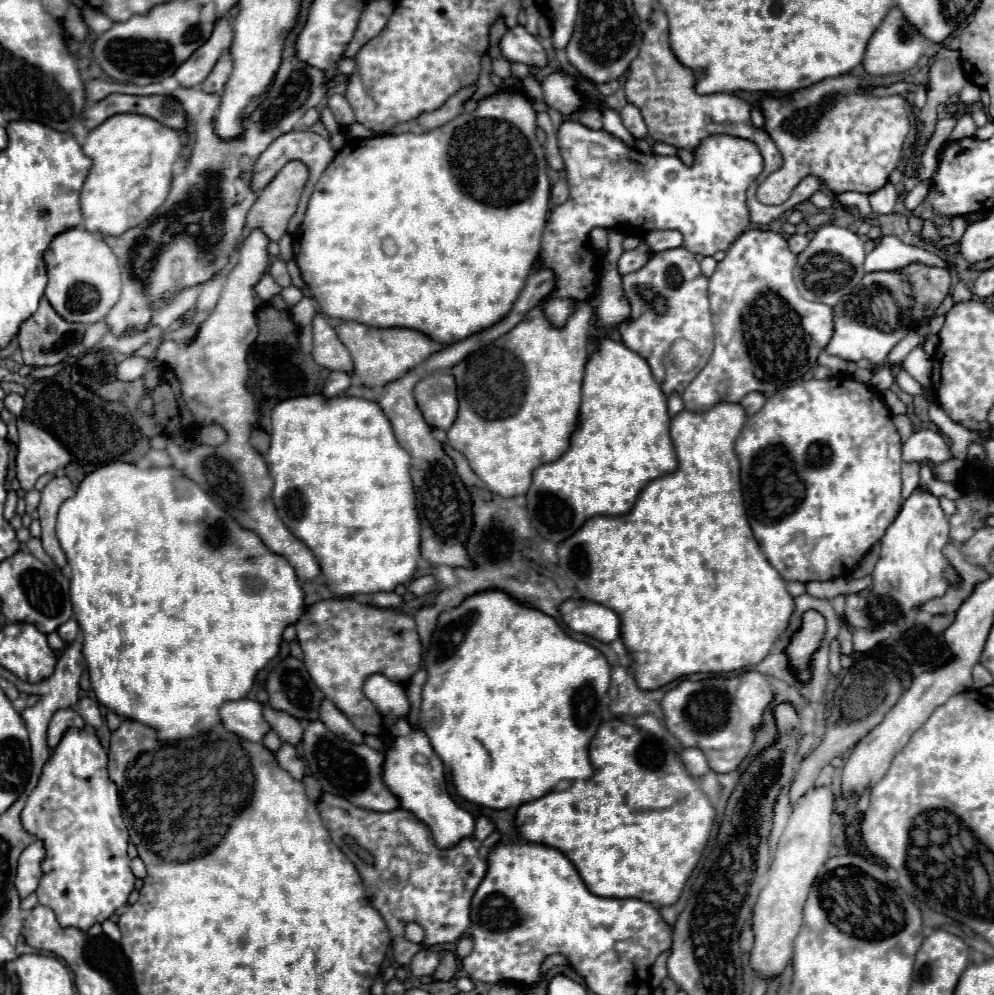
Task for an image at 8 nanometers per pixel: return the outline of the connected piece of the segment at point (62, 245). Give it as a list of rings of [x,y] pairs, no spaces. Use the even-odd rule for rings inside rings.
[[[72,228],[58,234],[44,252],[46,262],[46,300],[66,322],[96,324],[106,318],[120,298],[122,274],[110,246],[84,228]]]

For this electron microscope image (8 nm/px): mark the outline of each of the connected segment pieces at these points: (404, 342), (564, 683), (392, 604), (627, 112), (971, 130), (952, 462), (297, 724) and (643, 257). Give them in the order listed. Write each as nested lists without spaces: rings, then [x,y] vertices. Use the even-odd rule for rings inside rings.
[[[342,322],[334,328],[340,342],[348,348],[354,360],[354,380],[362,382],[362,386],[386,386],[388,382],[394,382],[402,378],[410,368],[420,366],[424,360],[428,360],[434,352],[442,348],[442,344],[430,340],[428,336],[408,330],[408,328],[368,328],[358,322]]]
[[[486,590],[486,592],[474,594],[474,596],[466,598],[458,608],[452,608],[440,616],[438,626],[432,634],[432,644],[424,656],[424,668],[428,670],[428,682],[422,688],[422,706],[420,706],[418,728],[424,730],[434,752],[442,758],[444,766],[450,770],[452,782],[464,800],[492,808],[492,810],[518,808],[524,802],[532,802],[536,798],[542,798],[544,794],[552,792],[564,780],[574,782],[574,780],[592,778],[594,770],[592,770],[592,764],[588,758],[588,746],[602,722],[600,712],[602,712],[602,700],[610,686],[610,666],[604,660],[600,650],[592,648],[590,644],[570,638],[556,624],[554,618],[542,614],[540,610],[534,610],[534,608],[528,608],[528,606],[516,602],[512,596],[508,596],[502,590]]]
[[[378,592],[374,596],[366,596],[364,602],[374,602],[374,604],[384,606],[384,608],[400,608],[404,604],[402,596],[398,596],[396,592]]]
[[[626,104],[620,112],[624,126],[630,130],[630,134],[634,138],[644,138],[646,136],[646,126],[644,126],[644,118],[640,118],[640,110],[636,110],[636,106]]]
[[[962,112],[958,118],[956,118],[956,128],[952,130],[952,136],[946,140],[946,144],[950,144],[952,140],[958,140],[958,138],[968,138],[968,136],[974,136],[976,134],[976,124],[972,120],[972,116],[968,112]]]
[[[950,458],[948,462],[942,462],[936,466],[936,472],[938,472],[938,480],[942,482],[956,482],[960,470],[962,470],[964,462],[958,460],[958,458]]]
[[[264,706],[264,718],[270,722],[272,730],[282,738],[282,742],[288,742],[296,746],[304,734],[304,724],[296,718],[292,718],[286,712],[276,712],[268,706]]]
[[[642,240],[638,248],[624,252],[624,254],[622,254],[622,258],[618,260],[620,274],[630,274],[630,272],[640,270],[640,268],[648,262],[648,258],[650,258],[650,256],[652,256],[652,250],[650,250],[650,246]]]

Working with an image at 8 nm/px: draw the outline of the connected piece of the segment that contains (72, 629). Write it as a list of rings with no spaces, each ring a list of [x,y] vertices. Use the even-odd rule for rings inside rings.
[[[70,618],[70,620],[68,620],[66,624],[62,624],[56,632],[60,634],[60,638],[62,638],[66,644],[70,644],[70,642],[76,640],[76,636],[78,636],[78,632],[80,632],[80,626],[78,626],[78,622],[76,622],[74,618]]]

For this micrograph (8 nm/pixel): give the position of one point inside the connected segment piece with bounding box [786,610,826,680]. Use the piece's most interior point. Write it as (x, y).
(805, 643)

